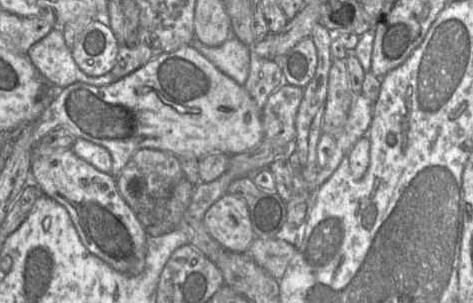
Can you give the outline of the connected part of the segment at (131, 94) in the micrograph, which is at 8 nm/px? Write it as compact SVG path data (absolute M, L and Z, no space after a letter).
M184 46L175 52L161 54L129 75L106 86L93 86L83 82L76 82L63 88L55 99L44 109L43 113L40 115L38 123L32 127L34 144L37 144L40 139L57 127L68 128L77 139L84 139L106 148L112 158L111 175L114 177L119 175L129 159L141 149L165 151L174 154L178 158L201 159L206 155L216 153L223 153L229 156L240 154L255 147L265 138L260 109L257 107L256 102L245 87L221 72L193 46Z

